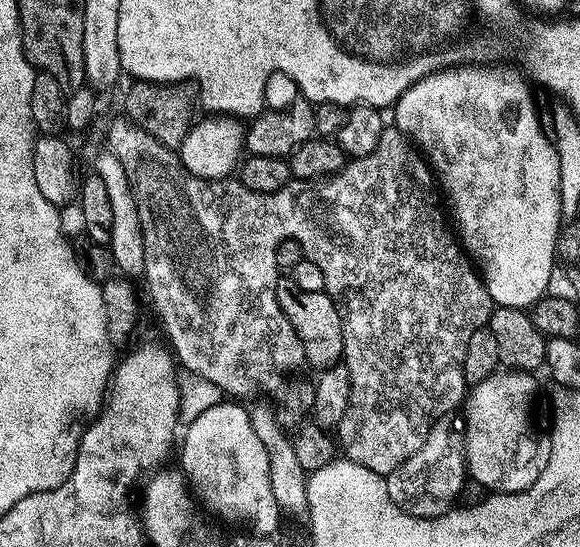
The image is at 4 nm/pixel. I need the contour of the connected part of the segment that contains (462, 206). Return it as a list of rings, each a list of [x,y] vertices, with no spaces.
[[[464,63],[446,69],[439,69],[435,73],[428,73],[423,79],[419,79],[392,106],[392,124],[400,129],[429,162],[434,174],[439,178],[440,188],[449,196],[448,208],[451,210],[452,220],[457,220],[456,228],[459,230],[459,240],[468,256],[474,262],[481,261],[485,289],[489,293],[494,306],[502,305],[512,309],[528,310],[540,297],[549,292],[549,280],[551,271],[555,268],[555,254],[557,252],[557,233],[563,224],[561,211],[561,176],[559,175],[559,155],[553,146],[552,136],[547,132],[543,124],[543,117],[537,114],[537,105],[533,102],[533,93],[529,90],[530,82],[520,72],[513,69],[500,69],[497,65],[473,65]]]

